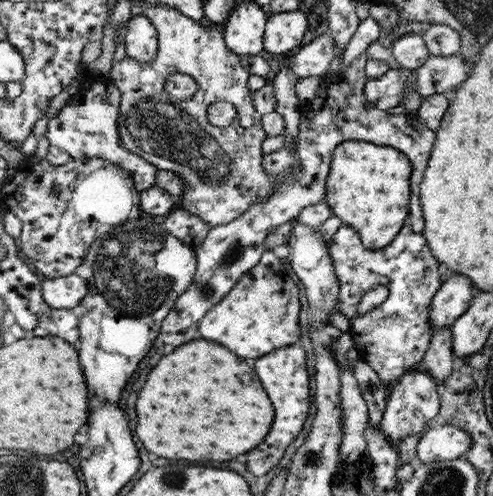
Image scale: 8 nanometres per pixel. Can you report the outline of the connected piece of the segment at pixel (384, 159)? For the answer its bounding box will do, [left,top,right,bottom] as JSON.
[324,140,411,250]

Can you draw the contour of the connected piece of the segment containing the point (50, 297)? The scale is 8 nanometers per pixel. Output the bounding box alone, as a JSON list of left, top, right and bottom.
[43,274,88,310]

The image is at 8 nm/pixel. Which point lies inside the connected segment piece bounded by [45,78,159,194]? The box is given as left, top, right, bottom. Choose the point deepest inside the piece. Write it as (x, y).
(87, 126)

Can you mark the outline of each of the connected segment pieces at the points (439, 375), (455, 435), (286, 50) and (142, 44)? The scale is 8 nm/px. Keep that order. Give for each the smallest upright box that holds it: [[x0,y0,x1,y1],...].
[[420,328,455,387],[416,424,473,463],[264,11,310,56],[125,14,159,61]]

